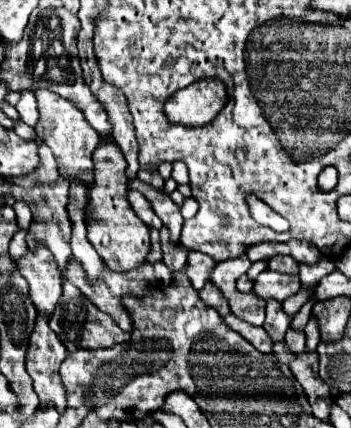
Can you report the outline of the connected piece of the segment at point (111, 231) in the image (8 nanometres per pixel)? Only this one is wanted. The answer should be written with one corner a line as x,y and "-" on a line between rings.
99,143
97,151
93,153
93,165
95,165
95,181
91,189
91,199
87,203
87,239
95,247
95,251
101,255
105,265
113,271
131,271
137,269
147,261
147,255
151,251
149,241
149,227
137,219
135,211
129,207
127,201
127,163
119,151
117,145

